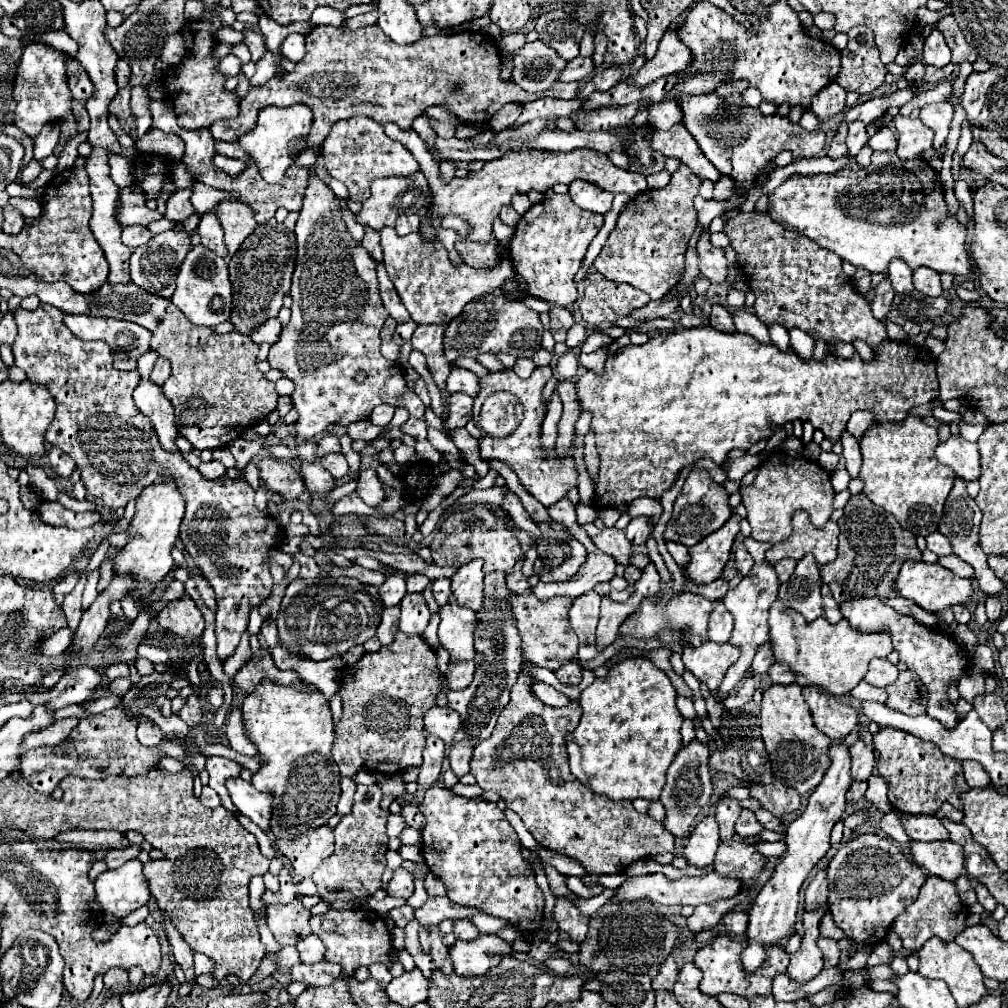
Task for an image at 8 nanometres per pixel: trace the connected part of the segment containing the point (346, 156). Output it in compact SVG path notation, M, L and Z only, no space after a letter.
M353 116L339 120L329 136L325 138L325 166L335 180L341 180L349 188L349 200L365 202L367 188L375 178L389 178L389 176L413 176L419 170L417 160L413 154L403 148L399 142L385 136L383 126L375 124L365 116Z

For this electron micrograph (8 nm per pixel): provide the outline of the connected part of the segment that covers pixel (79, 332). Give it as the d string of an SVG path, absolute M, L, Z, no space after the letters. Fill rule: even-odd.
M65 314L65 326L81 340L105 340L117 356L125 360L137 360L149 350L151 332L137 324L85 314Z

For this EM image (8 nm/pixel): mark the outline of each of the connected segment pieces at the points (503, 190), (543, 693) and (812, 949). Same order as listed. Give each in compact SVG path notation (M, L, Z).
M531 150L531 152L509 152L499 160L487 162L479 172L473 172L465 178L453 178L449 184L443 184L439 178L439 166L429 160L427 168L421 168L425 178L429 180L431 186L431 212L439 216L447 214L457 214L461 216L469 226L473 226L473 232L469 234L471 240L479 242L489 242L493 236L491 224L493 218L499 216L501 206L511 204L511 198L515 194L527 194L531 188L537 192L547 192L555 184L571 184L573 180L585 180L601 190L607 192L625 192L631 198L647 190L645 176L633 174L627 170L621 170L613 166L607 158L607 154L593 152L593 150L573 150L573 152L541 152L541 150Z
M535 682L531 684L531 692L543 702L543 704L549 704L549 706L567 706L569 704L569 698L561 692L557 692L553 686L549 684L543 684L543 682Z
M821 906L813 912L805 910L803 914L805 934L801 940L801 948L795 954L791 954L791 964L787 968L787 974L799 984L809 982L823 970L823 952L817 946L817 938L819 938L819 922L825 914L827 906Z

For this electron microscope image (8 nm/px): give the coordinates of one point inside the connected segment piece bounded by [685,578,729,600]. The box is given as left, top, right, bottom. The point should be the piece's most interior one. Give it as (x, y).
(716, 590)

